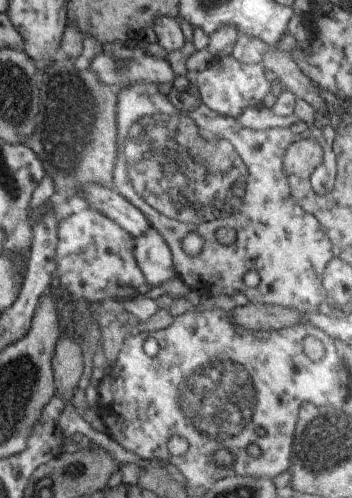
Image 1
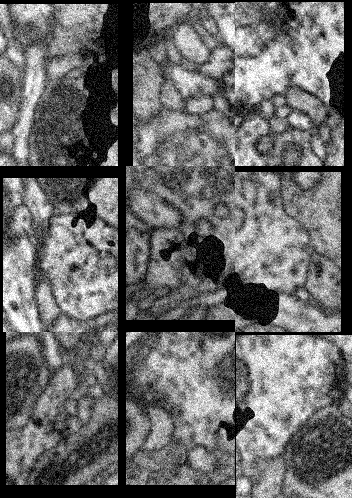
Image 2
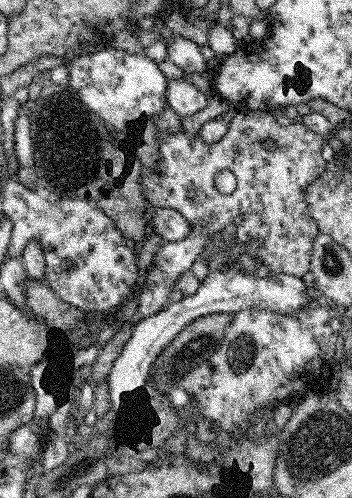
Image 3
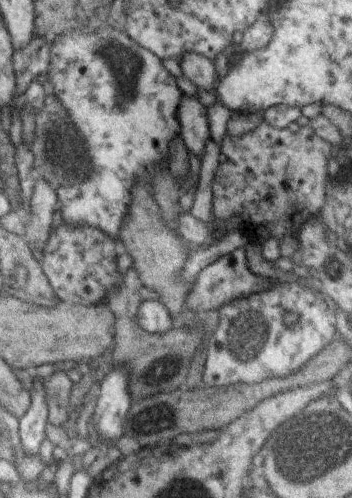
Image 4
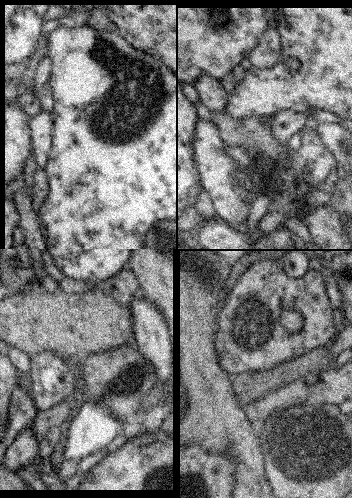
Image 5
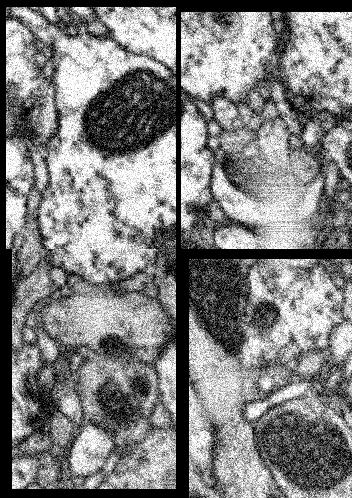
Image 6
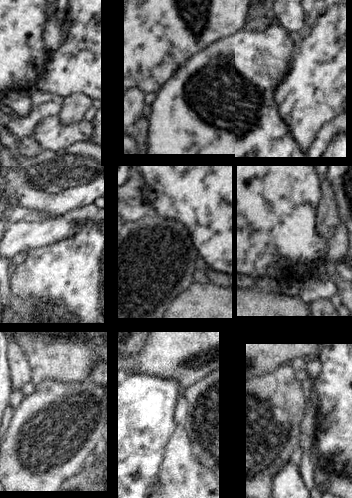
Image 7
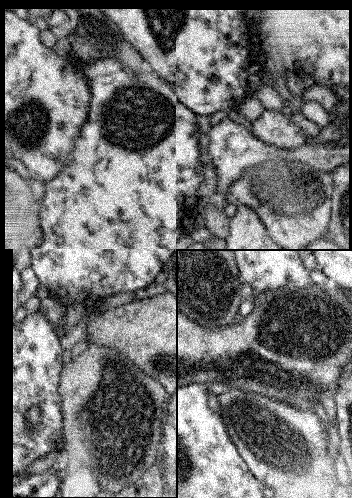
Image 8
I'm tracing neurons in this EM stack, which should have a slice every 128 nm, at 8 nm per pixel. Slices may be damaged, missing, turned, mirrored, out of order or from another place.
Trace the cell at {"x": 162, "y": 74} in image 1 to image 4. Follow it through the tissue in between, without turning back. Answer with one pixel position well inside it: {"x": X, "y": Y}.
{"x": 194, "y": 122}

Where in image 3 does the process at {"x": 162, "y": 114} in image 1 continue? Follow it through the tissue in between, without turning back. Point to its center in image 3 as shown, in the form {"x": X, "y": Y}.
{"x": 269, "y": 206}

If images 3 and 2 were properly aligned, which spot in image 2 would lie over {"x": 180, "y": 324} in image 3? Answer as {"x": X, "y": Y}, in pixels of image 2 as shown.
{"x": 188, "y": 312}

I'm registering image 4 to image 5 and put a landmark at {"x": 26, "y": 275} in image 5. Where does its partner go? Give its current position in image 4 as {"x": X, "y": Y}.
{"x": 30, "y": 284}

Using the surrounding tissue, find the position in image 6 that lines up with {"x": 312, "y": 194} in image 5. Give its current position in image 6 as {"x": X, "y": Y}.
{"x": 315, "y": 197}

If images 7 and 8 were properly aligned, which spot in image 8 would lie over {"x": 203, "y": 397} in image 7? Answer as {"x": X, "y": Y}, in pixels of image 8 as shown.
{"x": 144, "y": 396}

